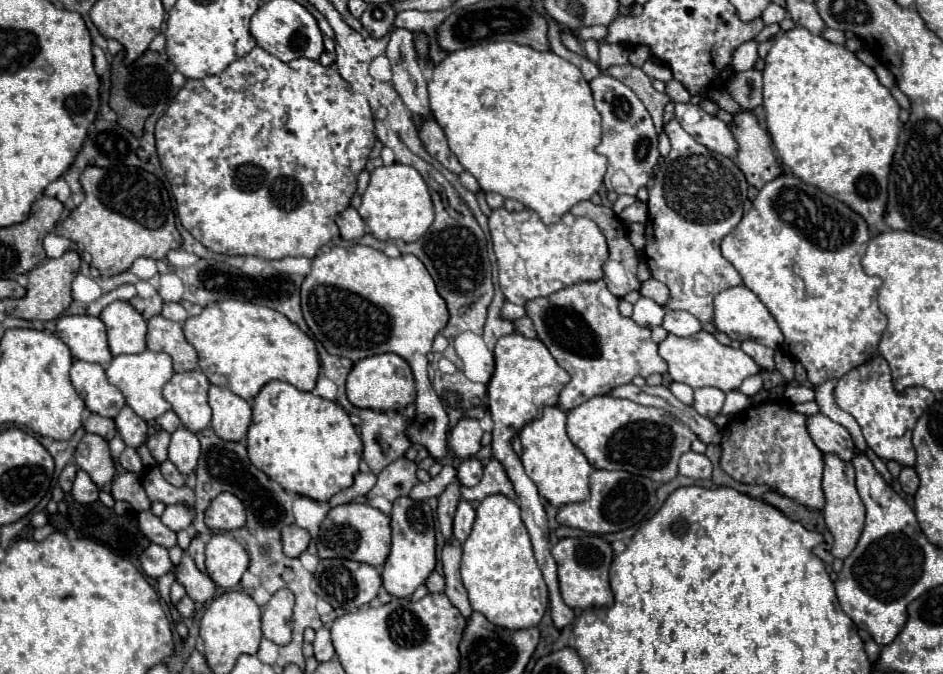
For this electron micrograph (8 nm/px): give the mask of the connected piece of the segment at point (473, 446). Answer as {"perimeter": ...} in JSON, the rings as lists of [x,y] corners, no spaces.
{"perimeter":[[[463,417],[453,429],[451,429],[451,449],[457,457],[461,459],[467,459],[467,457],[473,457],[477,455],[477,451],[481,449],[481,435],[483,435],[483,429],[479,425],[477,419],[469,419],[469,417]]]}

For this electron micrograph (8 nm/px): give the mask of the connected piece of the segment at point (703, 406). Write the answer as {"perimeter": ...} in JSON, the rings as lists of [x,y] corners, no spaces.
{"perimeter":[[[715,387],[695,389],[695,411],[707,419],[715,419],[725,403],[725,393]]]}

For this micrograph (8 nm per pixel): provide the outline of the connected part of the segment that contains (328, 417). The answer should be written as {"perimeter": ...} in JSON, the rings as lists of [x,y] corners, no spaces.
{"perimeter":[[[269,381],[253,399],[247,451],[251,463],[285,491],[307,495],[315,501],[329,501],[335,493],[353,485],[363,443],[349,415],[335,401],[299,391],[291,383]]]}

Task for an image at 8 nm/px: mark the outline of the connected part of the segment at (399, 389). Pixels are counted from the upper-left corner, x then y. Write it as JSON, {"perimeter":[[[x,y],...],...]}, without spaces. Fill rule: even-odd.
{"perimeter":[[[395,353],[371,355],[353,365],[347,375],[347,397],[359,409],[377,409],[377,411],[397,411],[415,401],[415,381],[407,361]]]}

